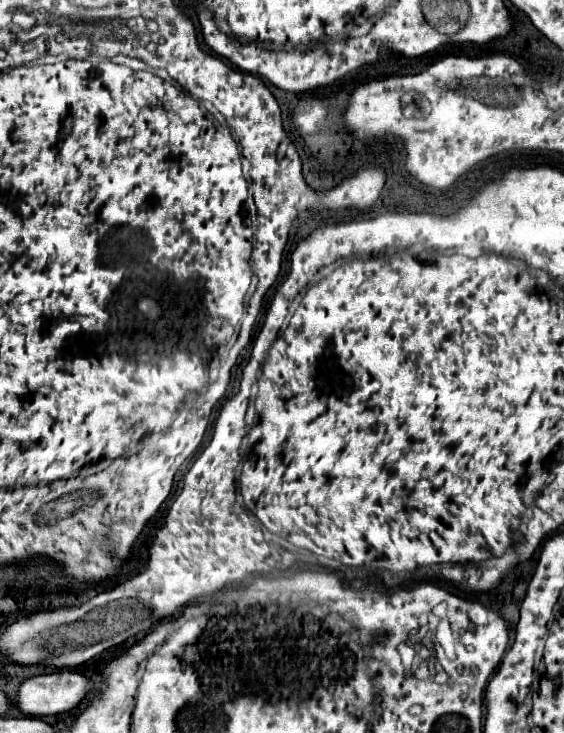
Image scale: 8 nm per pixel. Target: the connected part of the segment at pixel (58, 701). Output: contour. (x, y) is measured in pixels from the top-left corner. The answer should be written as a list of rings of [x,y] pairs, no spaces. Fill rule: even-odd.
[[[76,670],[40,674],[22,682],[18,690],[18,708],[28,716],[68,712],[76,708],[92,688],[92,680]]]

